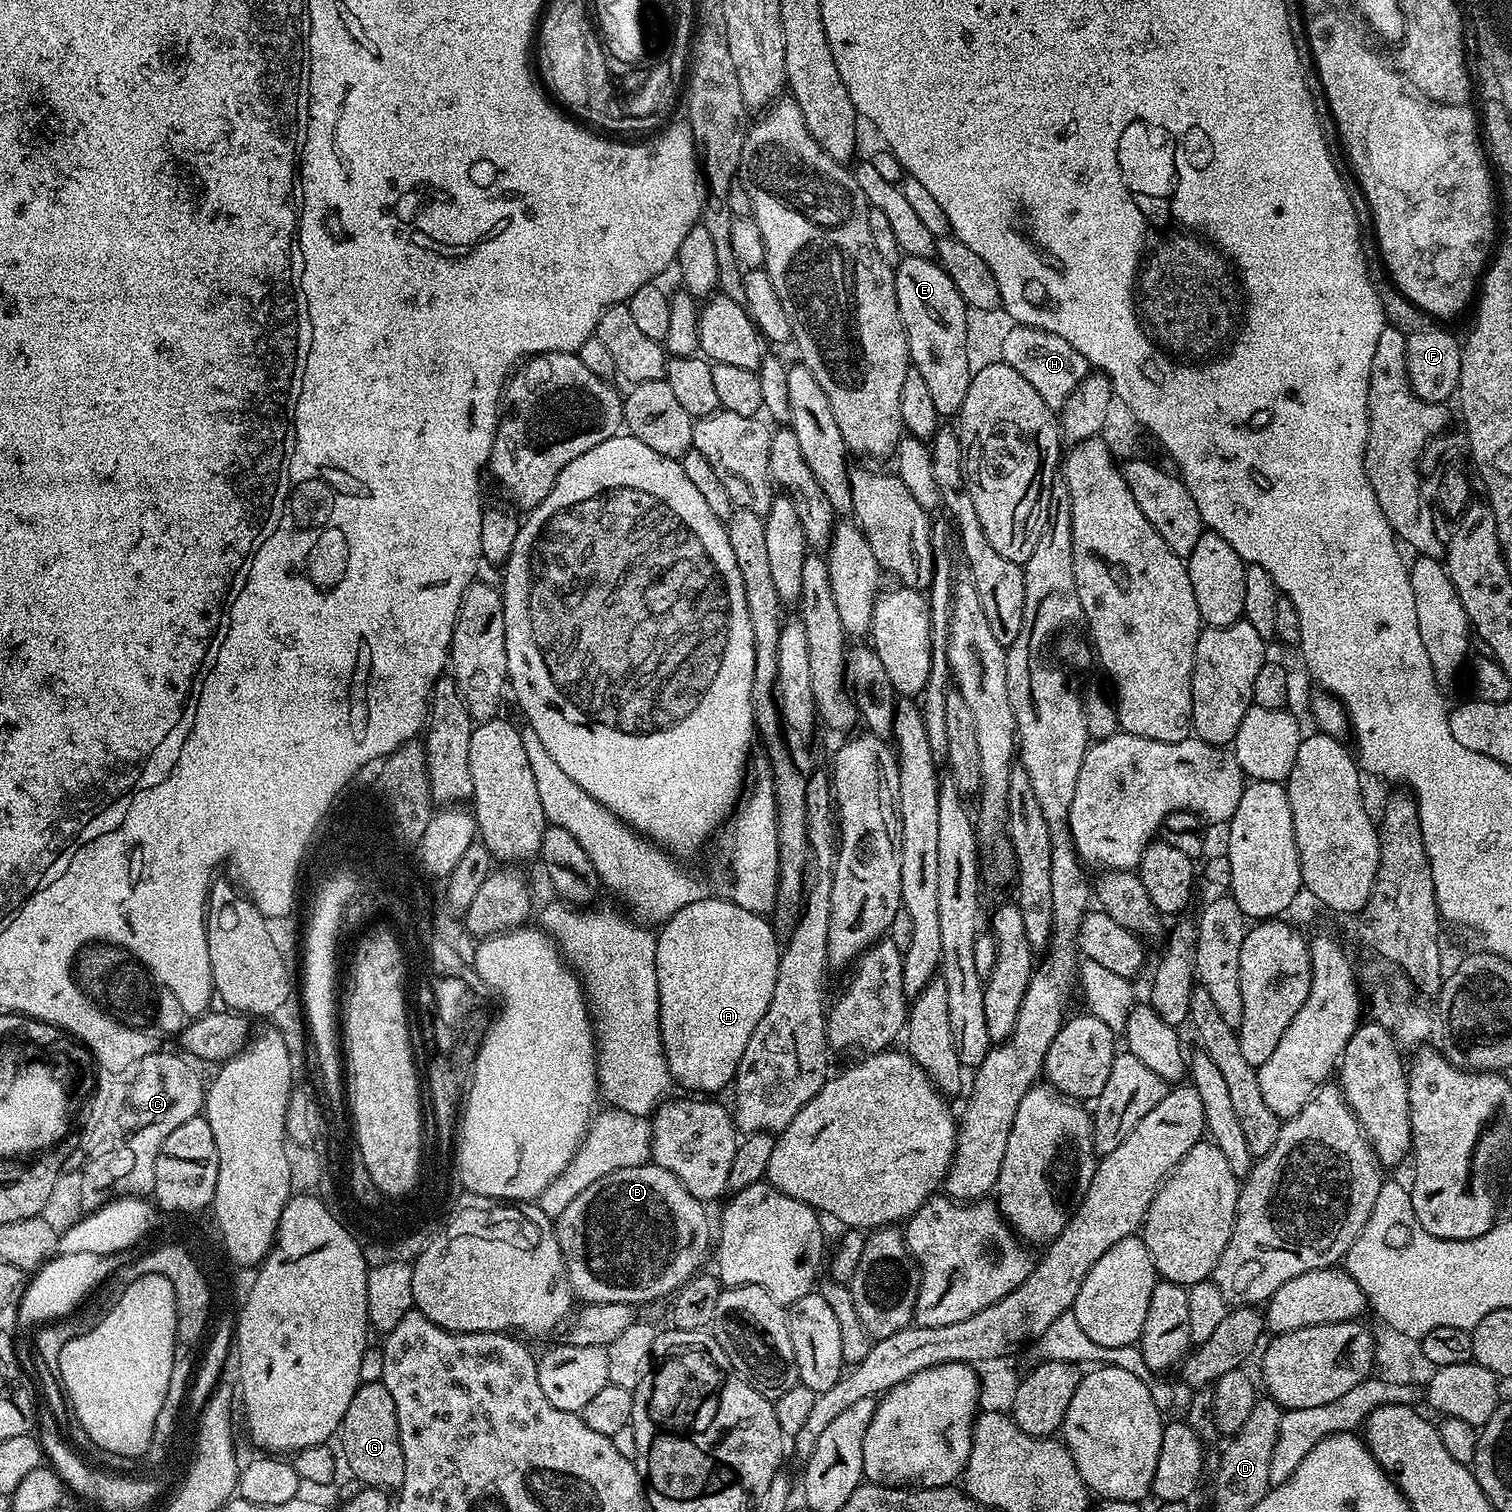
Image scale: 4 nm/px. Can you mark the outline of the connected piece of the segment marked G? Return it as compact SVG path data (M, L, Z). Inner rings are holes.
M383 1382L361 1383L354 1398L350 1398L350 1406L346 1406L346 1414L340 1423L339 1440L343 1463L344 1460L348 1463L353 1478L361 1480L361 1485L385 1490L399 1489L402 1474L406 1474L406 1462L402 1458L394 1398L390 1398L390 1390L386 1390Z

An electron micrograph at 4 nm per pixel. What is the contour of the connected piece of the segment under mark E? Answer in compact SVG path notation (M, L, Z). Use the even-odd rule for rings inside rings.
M904 256L895 265L898 310L906 330L911 367L922 374L930 389L934 410L942 418L959 417L966 390L970 390L973 371L966 358L966 318L968 305L950 282L946 270L926 256Z

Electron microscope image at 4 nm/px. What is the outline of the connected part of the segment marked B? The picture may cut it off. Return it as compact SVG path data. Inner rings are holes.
M647 1162L606 1174L587 1186L555 1217L554 1231L564 1255L568 1285L581 1301L590 1304L618 1302L641 1306L647 1300L667 1297L697 1275L704 1255L709 1255L714 1228L708 1225L705 1201L694 1198L670 1170Z

